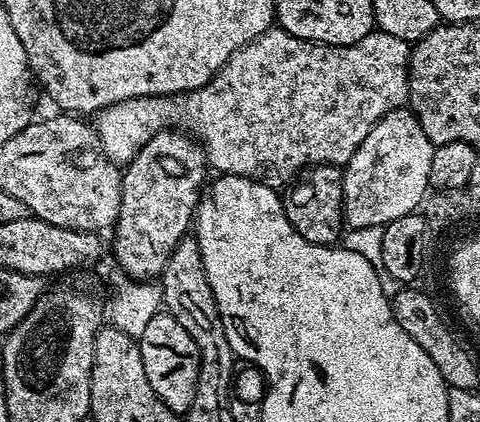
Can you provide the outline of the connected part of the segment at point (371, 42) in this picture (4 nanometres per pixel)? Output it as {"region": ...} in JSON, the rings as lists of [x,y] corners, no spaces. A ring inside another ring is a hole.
{"region":[[[270,29],[264,31],[255,41],[251,41],[245,47],[240,47],[235,54],[228,59],[217,70],[215,77],[211,77],[211,81],[207,81],[207,85],[203,85],[194,91],[186,91],[183,95],[156,95],[155,97],[139,97],[138,99],[128,99],[127,101],[119,101],[110,107],[104,107],[96,112],[95,130],[97,132],[97,142],[101,144],[101,151],[118,165],[130,163],[139,153],[139,149],[143,149],[143,145],[147,145],[147,141],[151,141],[151,137],[155,137],[166,129],[180,129],[182,132],[188,133],[192,138],[201,144],[205,157],[210,168],[213,167],[217,173],[221,175],[238,175],[239,177],[247,177],[259,181],[263,185],[274,189],[284,188],[286,185],[294,182],[297,170],[308,168],[307,159],[331,160],[329,165],[333,169],[344,168],[351,161],[352,154],[355,153],[363,139],[367,137],[367,133],[380,119],[389,111],[397,108],[404,108],[409,98],[409,52],[411,45],[406,39],[399,37],[391,37],[391,33],[386,31],[372,30],[367,37],[363,37],[363,41],[359,41],[350,47],[329,47],[325,43],[308,43],[305,39],[295,37],[291,33],[280,29]]]}

